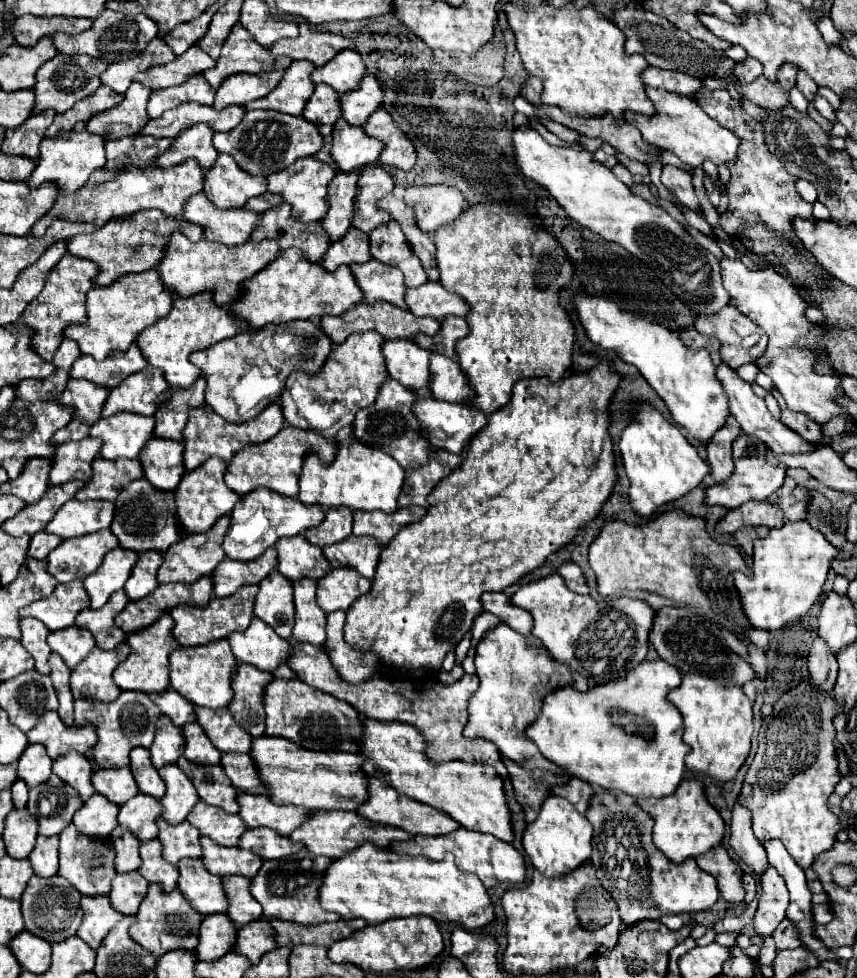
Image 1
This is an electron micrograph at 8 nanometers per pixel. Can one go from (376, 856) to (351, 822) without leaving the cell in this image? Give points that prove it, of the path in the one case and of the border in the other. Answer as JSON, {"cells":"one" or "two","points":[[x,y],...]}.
{"cells":"two","points":[[332,858],[345,856],[348,850],[360,847],[366,842],[374,843],[379,847],[390,848]]}

